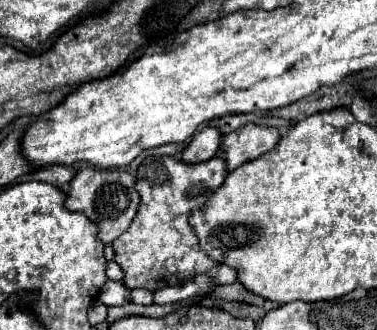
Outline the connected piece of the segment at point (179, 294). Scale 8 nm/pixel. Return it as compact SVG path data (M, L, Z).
M203 274L191 278L191 280L185 280L177 286L165 286L165 288L159 288L157 292L153 292L153 304L171 304L171 302L179 302L179 300L185 300L193 294L199 294L199 292L207 292L211 290L215 284L205 278Z

